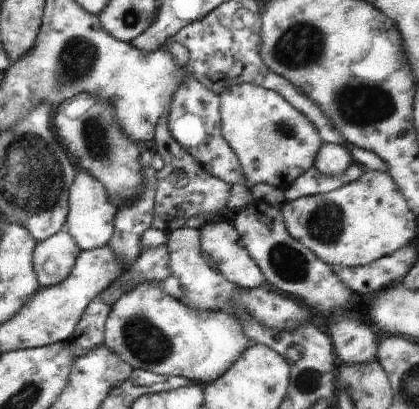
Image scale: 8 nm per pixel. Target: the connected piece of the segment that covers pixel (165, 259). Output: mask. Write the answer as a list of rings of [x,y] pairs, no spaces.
[[[160,245],[153,249],[144,249],[136,258],[130,270],[127,270],[122,283],[118,284],[117,290],[104,289],[100,298],[107,304],[112,305],[124,291],[131,289],[140,281],[156,281],[161,283],[165,278],[172,275],[169,267],[169,248]]]

